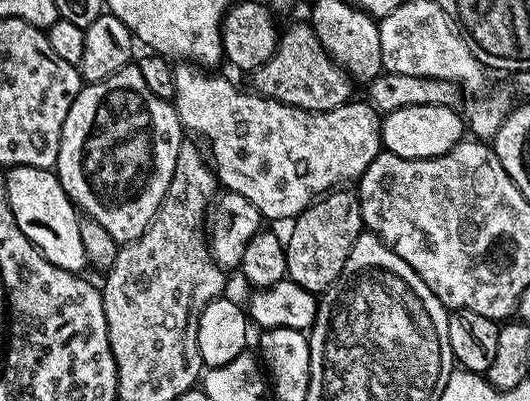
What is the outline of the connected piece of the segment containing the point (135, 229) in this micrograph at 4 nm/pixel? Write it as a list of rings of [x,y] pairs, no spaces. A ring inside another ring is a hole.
[[[127,66],[107,80],[86,84],[72,102],[60,138],[56,165],[58,181],[83,217],[100,222],[114,240],[136,240],[152,222],[164,198],[164,190],[168,190],[172,182],[172,170],[176,170],[176,158],[183,143],[184,129],[173,103],[156,98],[156,94],[148,90],[140,70],[136,66]]]

